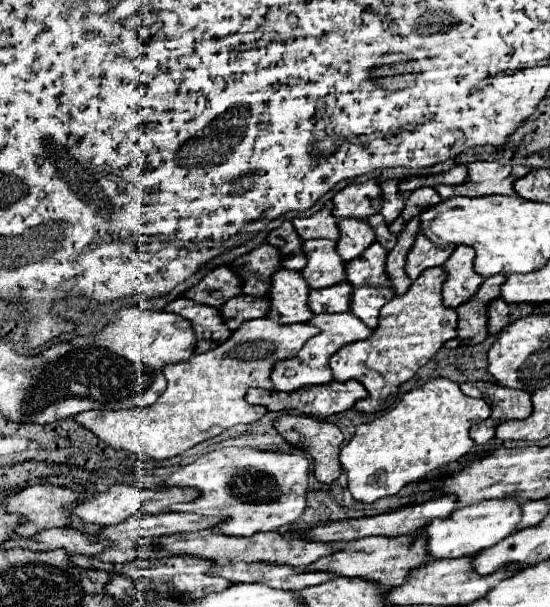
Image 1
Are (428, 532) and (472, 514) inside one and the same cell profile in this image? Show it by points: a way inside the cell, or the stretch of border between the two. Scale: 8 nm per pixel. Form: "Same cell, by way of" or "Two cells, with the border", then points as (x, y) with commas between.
Same cell, by way of (441, 529), (456, 527), (461, 514)

